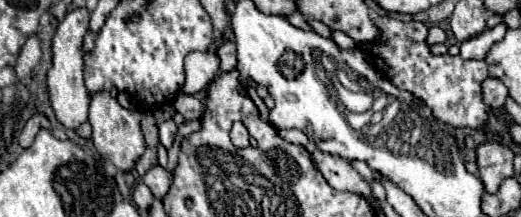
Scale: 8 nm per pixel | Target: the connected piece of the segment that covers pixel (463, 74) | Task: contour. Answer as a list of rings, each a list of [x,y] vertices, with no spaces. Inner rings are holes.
[[[374,17],[372,19],[374,25],[380,29],[380,37],[376,37],[370,49],[372,57],[380,57],[382,63],[376,63],[378,69],[382,71],[382,75],[386,75],[398,89],[410,91],[412,95],[416,95],[418,99],[422,99],[434,113],[436,119],[452,125],[452,127],[472,127],[472,129],[480,129],[486,119],[488,119],[488,107],[482,101],[482,81],[488,77],[486,71],[486,63],[484,61],[466,61],[462,57],[452,57],[452,55],[434,55],[430,51],[430,45],[426,43],[426,35],[428,35],[428,27],[424,27],[424,23],[418,21],[398,21],[392,17]]]

